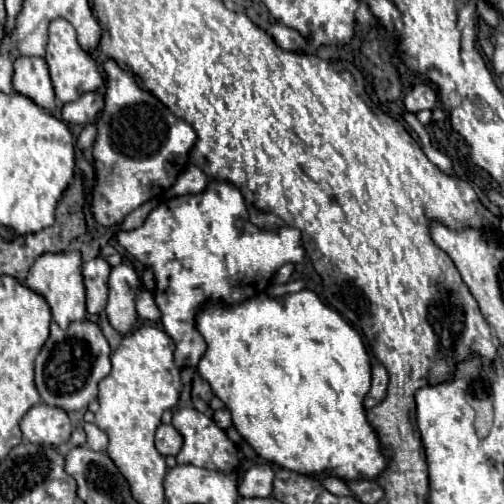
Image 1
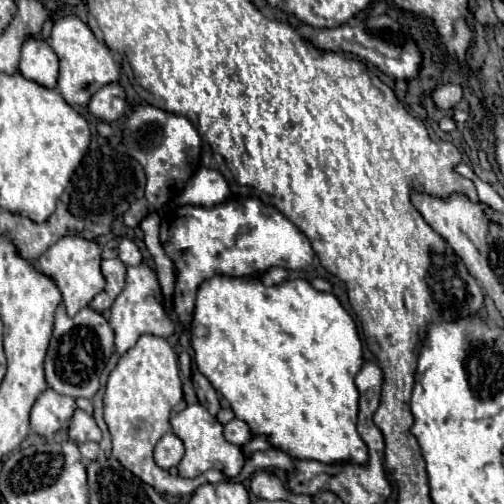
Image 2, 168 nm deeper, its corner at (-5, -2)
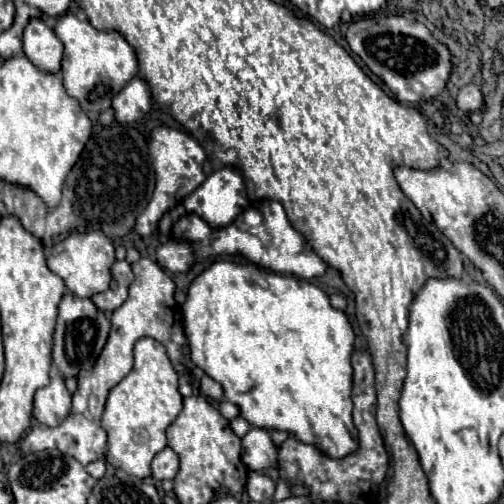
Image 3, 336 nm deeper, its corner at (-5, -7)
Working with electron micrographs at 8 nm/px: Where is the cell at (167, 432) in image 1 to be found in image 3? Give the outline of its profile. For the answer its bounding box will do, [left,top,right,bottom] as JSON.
[151,448,179,480]

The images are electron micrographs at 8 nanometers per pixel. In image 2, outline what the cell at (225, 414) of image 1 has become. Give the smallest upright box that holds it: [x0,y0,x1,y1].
[225,419,255,447]

